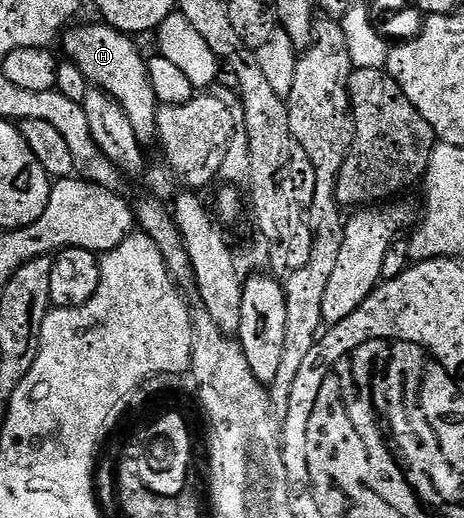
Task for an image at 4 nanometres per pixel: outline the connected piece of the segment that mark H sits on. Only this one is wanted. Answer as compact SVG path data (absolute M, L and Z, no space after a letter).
M104 22L96 23L81 24L78 28L70 27L64 33L65 56L83 72L90 85L101 88L108 96L114 96L120 102L127 118L131 120L131 126L135 128L138 140L152 141L157 134L159 101L151 86L146 57L141 57L140 50L133 45L132 35L110 28Z

